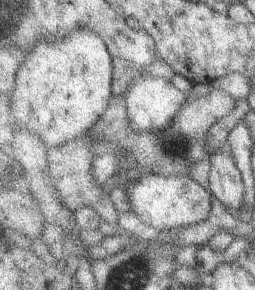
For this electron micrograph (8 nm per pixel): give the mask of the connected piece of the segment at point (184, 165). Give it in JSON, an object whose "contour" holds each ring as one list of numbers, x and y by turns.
{"contour":[[213,89,207,96,195,96,192,92,190,93,189,104,185,104,185,106,179,110,179,114,177,114,177,118,173,120,173,124,171,124,167,130,157,130,157,132,139,132,139,130,135,130,135,127,130,121,124,95,115,94,113,98,111,98,111,104,109,104,107,112,101,115,101,118,99,118,95,126,89,130,89,134,91,134,93,138,97,138,97,136,103,134,104,141,98,139,94,141,95,144,108,144,108,140,111,140,111,142,117,144,122,152,124,151,125,154,127,154,126,156,118,154,118,156,122,157,121,166,119,166,118,170,119,174,129,174,131,170,139,170,139,166,141,166,141,177,151,175,181,176,181,174,187,176,191,174,191,166,193,166,193,164,203,162,203,160,209,156,209,154,207,154,207,134,209,134,209,130,225,116,228,116,230,112,235,109,237,103,237,99,221,89]]}

